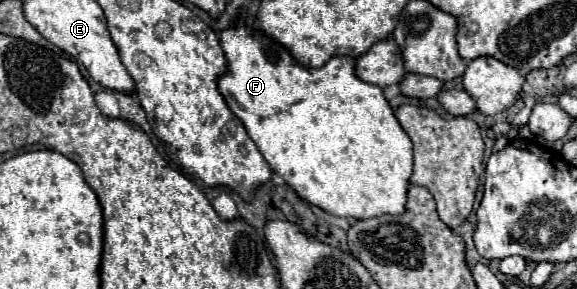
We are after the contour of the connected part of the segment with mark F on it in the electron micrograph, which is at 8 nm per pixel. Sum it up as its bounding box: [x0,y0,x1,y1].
[218,25,412,219]

